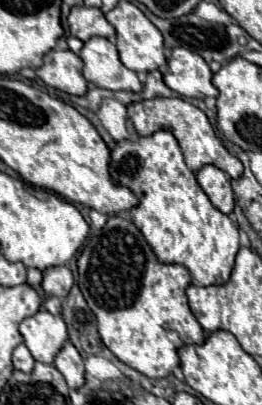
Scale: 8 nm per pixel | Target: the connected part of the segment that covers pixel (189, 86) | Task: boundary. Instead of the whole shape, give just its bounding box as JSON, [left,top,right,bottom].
[163,49,219,97]

